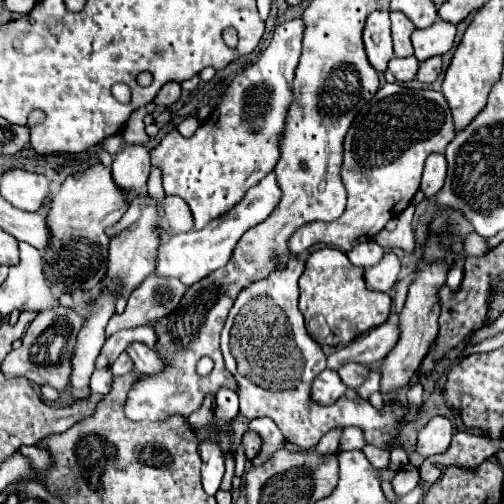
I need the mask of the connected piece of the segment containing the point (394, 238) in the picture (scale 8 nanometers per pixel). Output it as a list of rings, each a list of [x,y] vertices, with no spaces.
[[[410,204],[410,206],[398,216],[398,226],[396,226],[396,230],[392,230],[392,232],[382,230],[382,232],[376,236],[376,240],[382,242],[384,248],[398,246],[398,248],[404,248],[404,250],[412,252],[412,248],[414,248],[412,216],[414,216],[414,204]]]

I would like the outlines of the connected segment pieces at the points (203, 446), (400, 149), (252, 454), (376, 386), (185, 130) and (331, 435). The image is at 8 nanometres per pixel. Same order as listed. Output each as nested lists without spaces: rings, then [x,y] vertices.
[[[202,440],[198,450],[200,450],[200,456],[202,456],[202,484],[204,484],[204,490],[210,496],[214,496],[220,488],[220,480],[224,476],[222,448],[214,440]]]
[[[394,82],[384,84],[374,98],[360,108],[360,114],[356,114],[346,138],[344,138],[344,188],[346,188],[346,210],[344,214],[334,222],[308,222],[292,238],[288,240],[290,250],[294,254],[302,254],[308,248],[316,244],[326,244],[332,248],[338,248],[342,252],[348,252],[360,242],[366,242],[374,238],[390,218],[398,216],[414,198],[414,194],[420,188],[422,168],[424,160],[432,152],[444,152],[448,142],[456,136],[454,132],[454,120],[450,114],[450,108],[442,96],[442,92],[434,90],[406,90],[406,86]]]
[[[252,430],[244,434],[242,444],[244,444],[244,448],[246,448],[246,458],[248,458],[248,460],[254,460],[254,458],[260,454],[260,450],[262,450],[262,438],[260,438],[260,434],[256,434],[256,432],[252,432]]]
[[[372,366],[366,382],[364,382],[356,392],[360,392],[362,398],[368,398],[368,394],[372,394],[372,392],[376,392],[376,390],[380,390],[380,370],[378,370],[376,366]]]
[[[188,116],[186,120],[182,120],[178,126],[176,126],[176,130],[180,132],[180,134],[184,134],[184,136],[188,136],[188,134],[194,134],[196,132],[196,128],[200,126],[200,122],[194,118],[194,116]]]
[[[340,428],[330,430],[330,432],[318,442],[318,446],[312,448],[312,452],[318,454],[318,456],[328,456],[328,454],[338,452],[338,440],[340,440],[340,436],[342,436],[342,430],[340,430]]]

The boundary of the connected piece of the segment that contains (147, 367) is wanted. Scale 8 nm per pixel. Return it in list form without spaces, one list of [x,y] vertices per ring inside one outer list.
[[[140,342],[130,344],[126,352],[132,356],[134,366],[136,366],[136,372],[140,372],[140,374],[154,376],[154,374],[158,374],[158,370],[164,368],[164,362],[162,362],[152,350],[148,350],[148,348],[146,348],[144,344],[140,344]]]

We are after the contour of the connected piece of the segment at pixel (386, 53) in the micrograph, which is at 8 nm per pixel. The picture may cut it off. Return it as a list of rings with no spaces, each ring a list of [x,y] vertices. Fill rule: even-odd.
[[[374,10],[368,14],[362,40],[372,68],[376,72],[386,72],[386,66],[394,56],[390,38],[390,18],[386,10]]]

